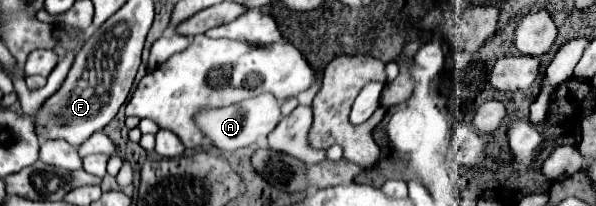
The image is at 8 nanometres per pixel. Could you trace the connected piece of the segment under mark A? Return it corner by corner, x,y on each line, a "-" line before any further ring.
257,95
245,99
233,107
213,107
205,111
197,111
197,127
205,135
205,139
217,147
219,151
235,151
249,145
261,145
267,141
267,135
275,129
281,119
279,101
273,95

